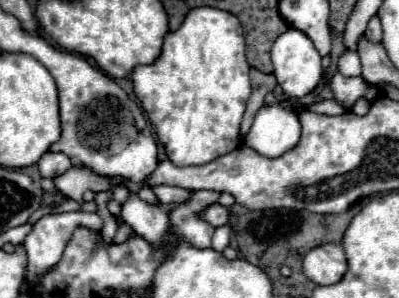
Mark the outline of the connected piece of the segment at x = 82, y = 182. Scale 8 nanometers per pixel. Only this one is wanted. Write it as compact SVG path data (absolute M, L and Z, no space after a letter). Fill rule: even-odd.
M71 168L67 170L67 174L61 174L53 182L61 194L77 200L79 204L83 204L85 190L101 192L101 190L111 190L117 184L125 184L131 192L139 192L139 186L131 186L131 182L115 182L115 178L99 178L99 174L91 174L91 170L87 168Z

